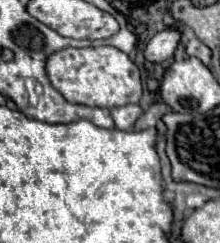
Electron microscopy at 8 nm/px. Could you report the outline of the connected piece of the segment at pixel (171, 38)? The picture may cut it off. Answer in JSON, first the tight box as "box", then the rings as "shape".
{"box":[144,25,182,63],"shape":[[[174,25],[166,27],[160,33],[156,33],[150,39],[148,47],[146,47],[146,53],[144,53],[146,59],[152,61],[152,63],[164,63],[164,61],[168,61],[172,57],[172,53],[174,53],[176,45],[180,43],[180,37],[182,37],[182,31],[178,27],[174,27]]]}

